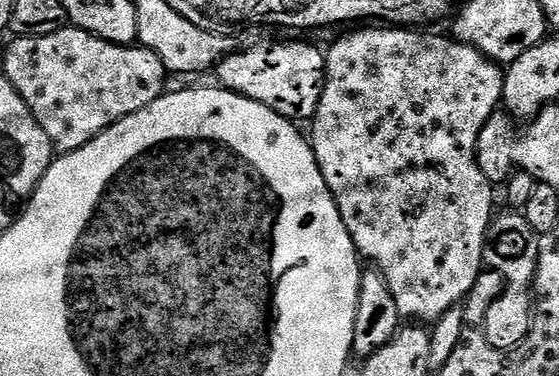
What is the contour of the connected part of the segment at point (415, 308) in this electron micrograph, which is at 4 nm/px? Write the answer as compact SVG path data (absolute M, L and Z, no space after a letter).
M418 28L386 29L390 30L354 30L351 34L336 39L330 50L325 51L324 92L309 127L311 130L308 130L308 141L314 147L316 164L324 176L324 184L328 184L336 200L336 208L340 208L344 228L348 228L359 255L373 269L382 273L384 280L388 280L388 292L392 292L392 300L396 300L396 308L400 308L403 319L413 320L418 324L433 324L440 316L444 316L444 312L465 303L466 297L472 292L472 284L476 284L476 280L484 272L484 240L490 227L490 219L496 213L496 186L488 180L488 176L484 176L480 168L478 141L484 124L488 124L490 117L499 109L504 70L499 63L486 58L476 48L459 42L453 36L445 38L442 34L422 34L426 32Z

